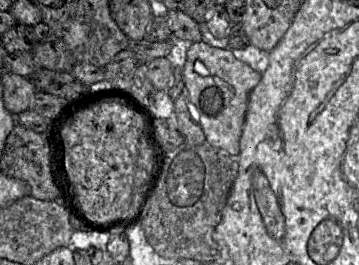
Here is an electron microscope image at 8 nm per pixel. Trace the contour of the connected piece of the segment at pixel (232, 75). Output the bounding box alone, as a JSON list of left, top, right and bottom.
[182,41,262,157]

